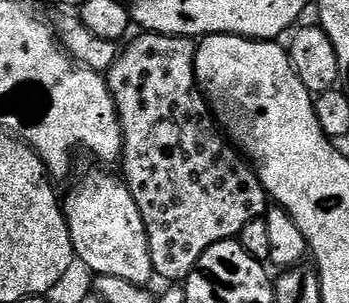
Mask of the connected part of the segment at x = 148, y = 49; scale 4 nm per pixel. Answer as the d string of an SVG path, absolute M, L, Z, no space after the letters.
M146 31L138 35L122 46L118 59L105 73L123 132L122 176L145 223L154 276L164 277L167 283L183 283L213 243L238 238L247 224L263 217L269 198L259 176L233 148L203 96L195 77L196 42Z

